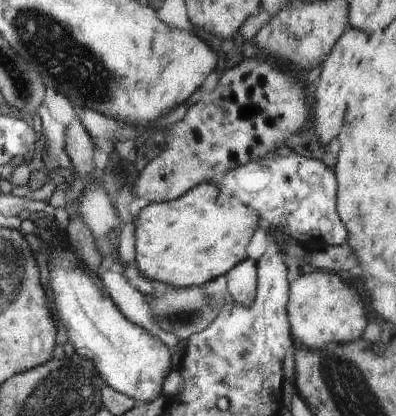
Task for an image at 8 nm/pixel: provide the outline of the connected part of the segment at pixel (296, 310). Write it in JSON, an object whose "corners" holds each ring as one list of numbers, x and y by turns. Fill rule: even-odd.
{"corners":[[327,271,303,274,291,284,291,297,288,299,288,318,291,334,298,345,312,350,324,349,328,344,340,345,356,342,366,326,366,312,362,302,354,292,355,288,346,286,340,277]]}

